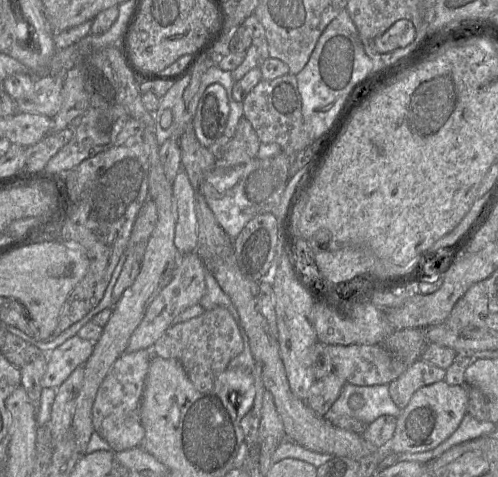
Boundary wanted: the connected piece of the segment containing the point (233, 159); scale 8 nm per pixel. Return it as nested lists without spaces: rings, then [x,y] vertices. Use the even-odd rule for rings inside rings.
[[[244,116],[240,119],[225,156],[218,160],[223,167],[236,167],[257,158],[261,142],[251,124]]]

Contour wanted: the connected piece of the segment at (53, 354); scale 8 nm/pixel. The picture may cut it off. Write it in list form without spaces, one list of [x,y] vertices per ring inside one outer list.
[[[74,335],[54,350],[42,351],[47,358],[42,388],[58,388],[78,366],[83,366],[92,354],[93,347],[93,342]]]

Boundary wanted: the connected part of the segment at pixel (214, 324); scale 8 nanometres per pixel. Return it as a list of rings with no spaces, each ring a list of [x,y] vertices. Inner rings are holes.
[[[215,307],[188,321],[171,325],[155,342],[151,353],[165,359],[175,359],[183,366],[194,387],[202,392],[212,389],[216,378],[244,348],[240,327],[233,315],[223,307]]]

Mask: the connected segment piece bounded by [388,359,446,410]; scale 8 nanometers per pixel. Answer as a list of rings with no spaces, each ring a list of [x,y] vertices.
[[[418,359],[398,378],[388,384],[389,394],[394,403],[402,410],[419,388],[444,381],[445,375],[446,370]]]

